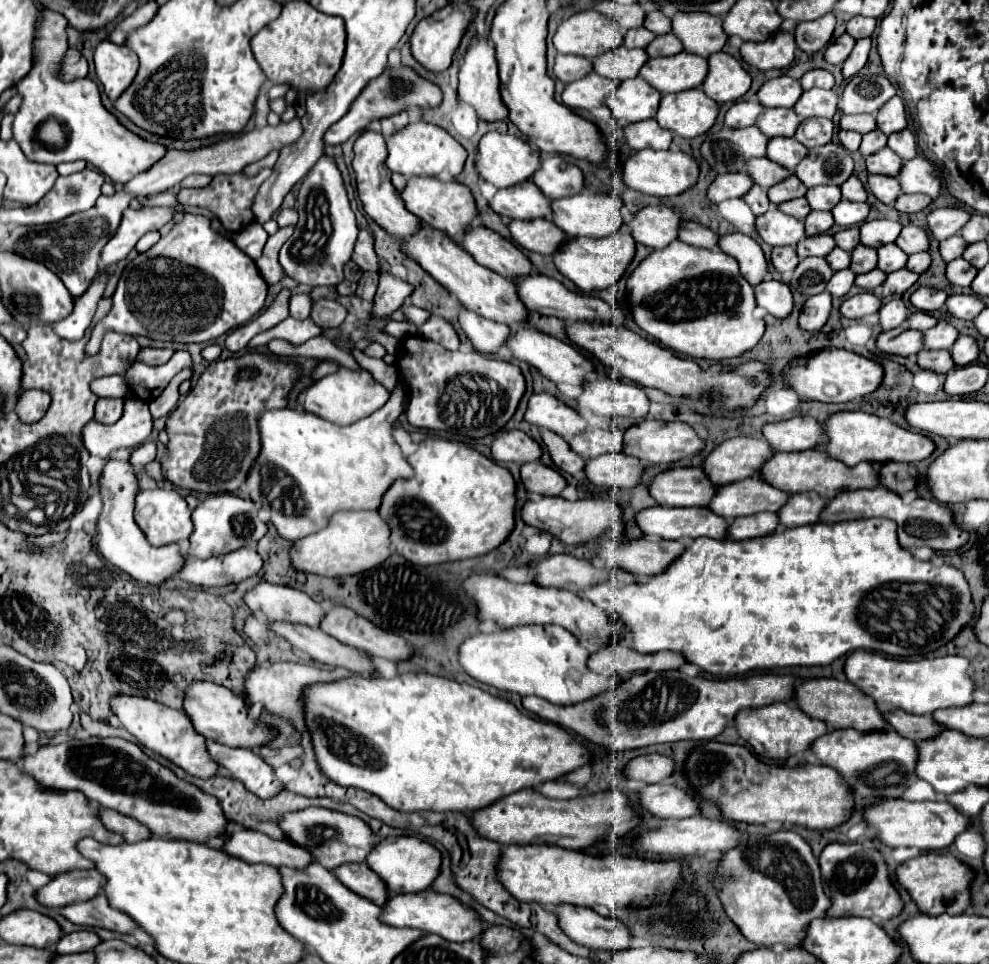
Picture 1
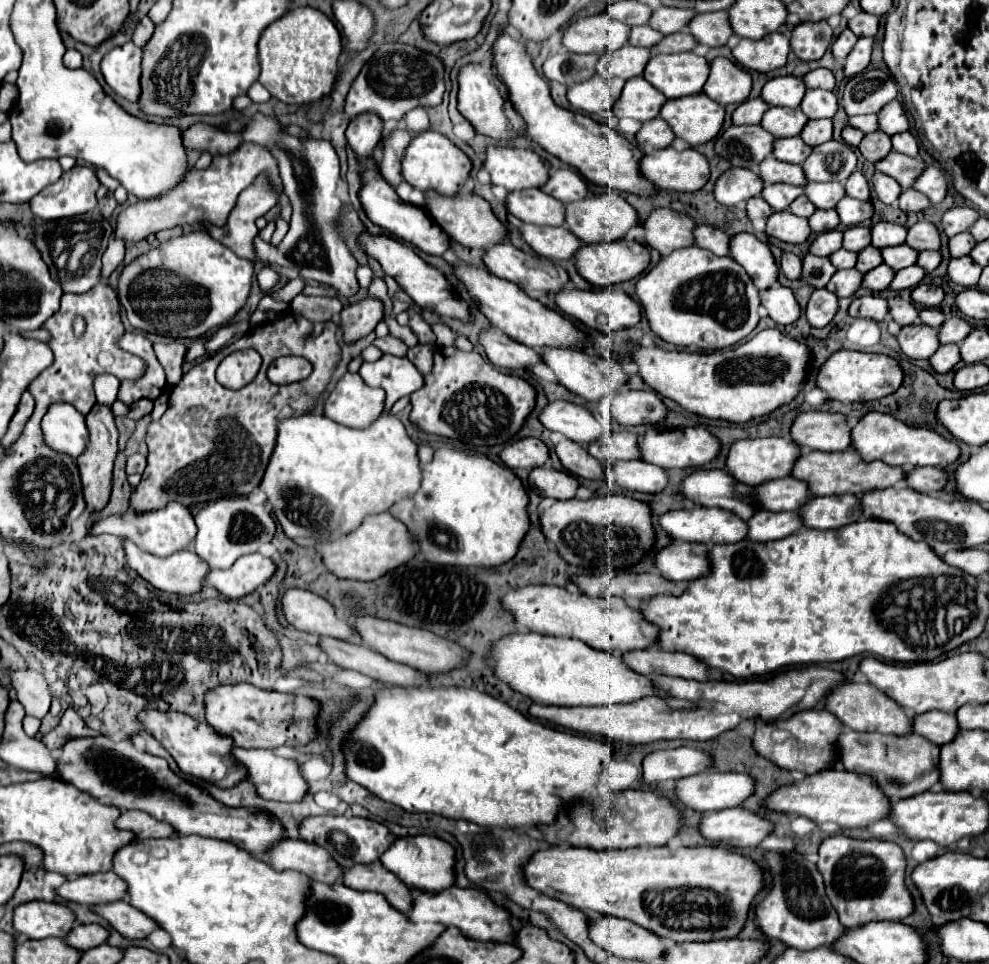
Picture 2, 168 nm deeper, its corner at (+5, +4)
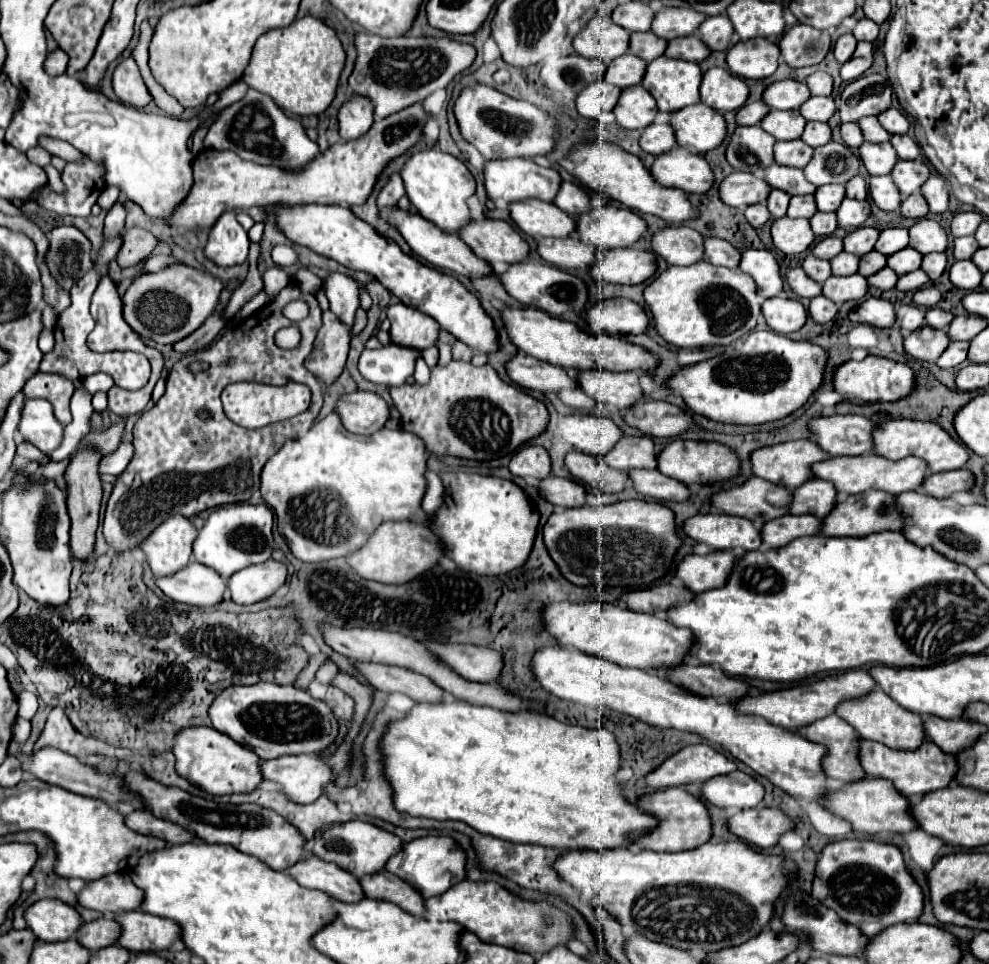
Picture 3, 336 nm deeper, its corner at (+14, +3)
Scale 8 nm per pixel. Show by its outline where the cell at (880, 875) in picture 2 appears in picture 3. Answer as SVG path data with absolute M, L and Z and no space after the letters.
M842 839L842 841L834 841L834 843L824 845L824 849L818 857L818 863L816 863L812 895L816 899L820 899L826 907L834 909L842 921L858 927L866 937L874 937L876 933L886 929L886 925L916 921L922 913L922 907L924 907L922 889L912 879L912 875L906 871L900 849L894 845L878 843L878 841Z

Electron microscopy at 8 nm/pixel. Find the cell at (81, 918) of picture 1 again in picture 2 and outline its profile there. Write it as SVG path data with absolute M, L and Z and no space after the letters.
M125 900L111 902L105 906L93 906L93 910L99 916L103 916L123 938L129 938L129 940L143 940L153 930L159 928L155 926L155 920L151 920L149 916L145 916Z

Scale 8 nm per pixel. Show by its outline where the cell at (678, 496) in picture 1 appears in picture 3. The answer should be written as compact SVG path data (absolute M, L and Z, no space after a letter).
M750 477L742 485L720 489L710 497L710 505L726 515L750 519L754 525L762 525L770 519L788 513L790 489L772 485L760 477Z

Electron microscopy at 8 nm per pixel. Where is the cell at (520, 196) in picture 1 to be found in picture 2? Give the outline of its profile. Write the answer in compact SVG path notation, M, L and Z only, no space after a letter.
M539 188L511 192L507 196L507 210L527 224L537 224L537 226L565 224L565 204L545 194Z

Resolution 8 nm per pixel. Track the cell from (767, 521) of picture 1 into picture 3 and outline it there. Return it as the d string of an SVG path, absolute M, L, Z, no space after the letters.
M784 515L764 523L760 529L760 535L762 535L762 543L778 549L796 537L818 533L820 529L818 525L820 525L820 519L814 515Z

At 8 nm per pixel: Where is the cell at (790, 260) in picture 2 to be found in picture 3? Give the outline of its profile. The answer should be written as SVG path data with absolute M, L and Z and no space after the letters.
M802 267L788 269L788 271L786 271L786 281L788 281L790 289L792 289L796 295L800 295L800 297L812 299L812 297L816 297L816 295L822 293L822 285L816 283L816 281L812 281L812 279L802 271Z

